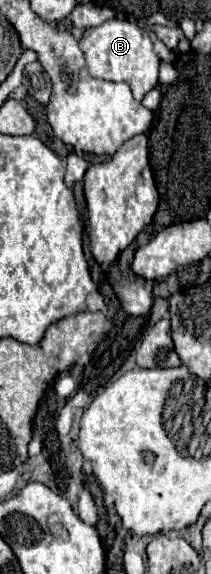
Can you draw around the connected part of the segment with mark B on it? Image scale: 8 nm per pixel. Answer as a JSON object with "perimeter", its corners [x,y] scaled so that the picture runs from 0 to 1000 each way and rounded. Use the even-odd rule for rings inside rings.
{"perimeter":[[[521,33],[464,47],[408,51],[379,68],[379,85],[408,103],[408,120],[436,134],[502,141],[597,141],[645,176],[673,176],[673,169],[749,148],[758,103],[720,85],[720,71],[673,47],[597,33]]]}

